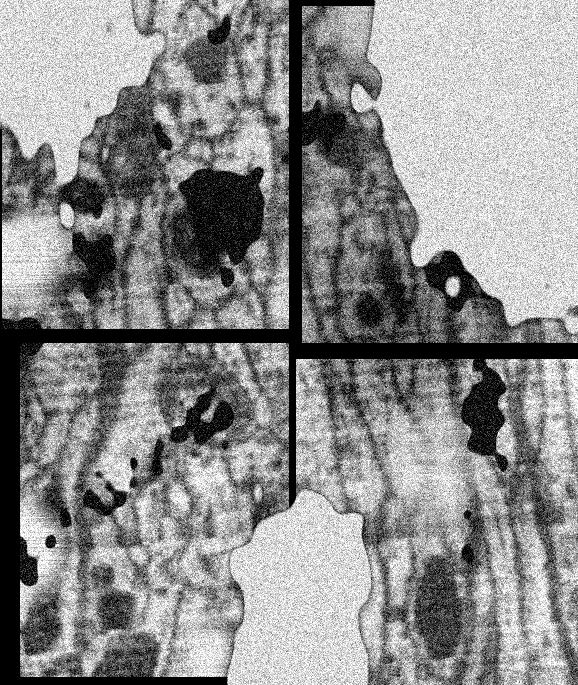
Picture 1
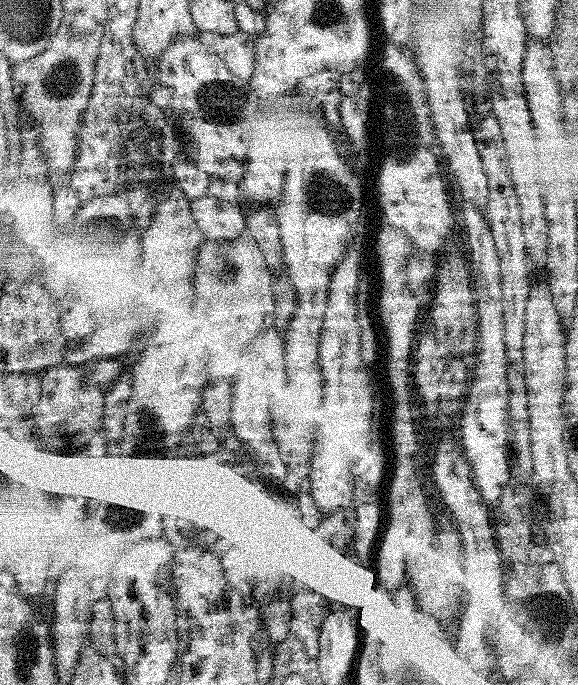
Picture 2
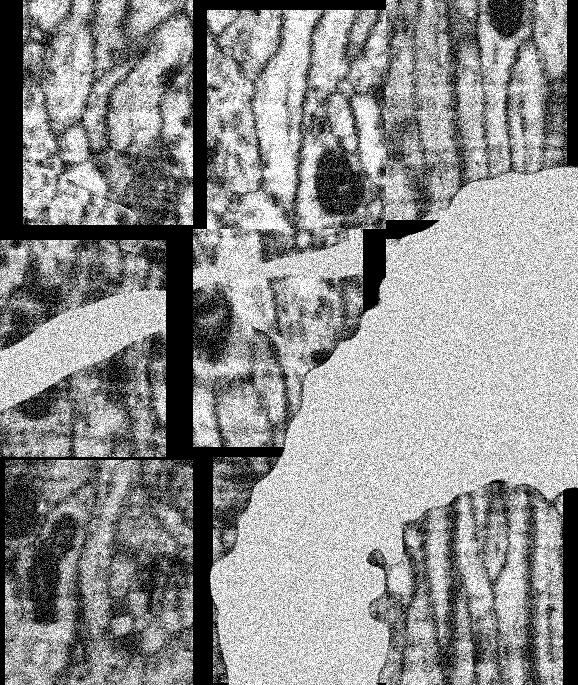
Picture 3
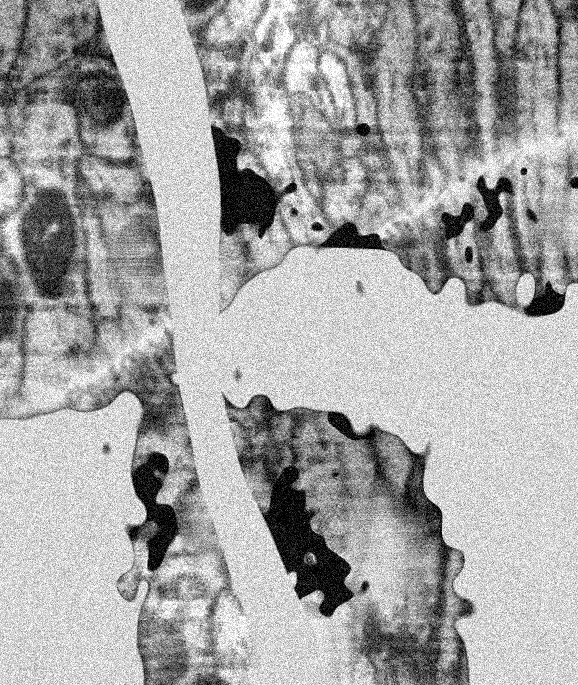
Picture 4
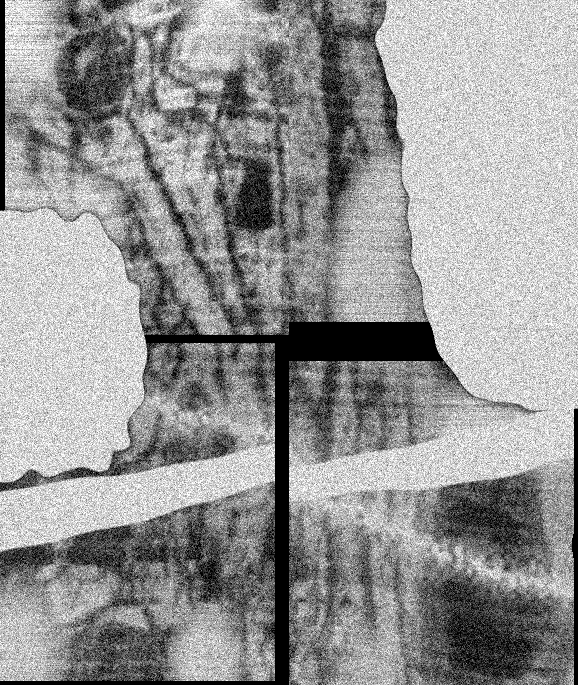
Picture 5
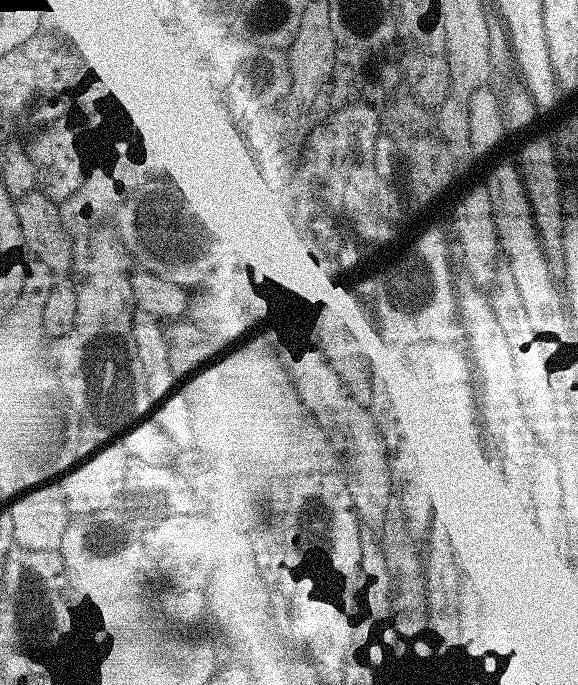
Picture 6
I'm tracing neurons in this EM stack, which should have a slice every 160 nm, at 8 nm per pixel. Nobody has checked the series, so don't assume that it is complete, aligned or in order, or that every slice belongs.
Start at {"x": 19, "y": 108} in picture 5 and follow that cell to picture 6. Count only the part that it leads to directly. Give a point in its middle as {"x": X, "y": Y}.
{"x": 159, "y": 299}

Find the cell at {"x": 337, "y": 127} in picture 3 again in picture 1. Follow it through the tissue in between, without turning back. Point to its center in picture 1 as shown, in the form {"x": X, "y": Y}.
{"x": 338, "y": 79}

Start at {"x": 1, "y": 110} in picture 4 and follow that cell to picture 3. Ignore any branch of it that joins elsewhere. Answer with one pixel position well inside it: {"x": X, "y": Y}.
{"x": 74, "y": 146}

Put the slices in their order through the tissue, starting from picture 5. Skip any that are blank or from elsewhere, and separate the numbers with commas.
5, 6, 4, 3, 1, 2

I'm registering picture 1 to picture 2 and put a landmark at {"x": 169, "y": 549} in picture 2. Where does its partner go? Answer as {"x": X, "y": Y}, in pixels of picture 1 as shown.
{"x": 183, "y": 447}

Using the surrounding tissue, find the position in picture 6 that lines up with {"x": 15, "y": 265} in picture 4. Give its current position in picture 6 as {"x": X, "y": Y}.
{"x": 71, "y": 393}

